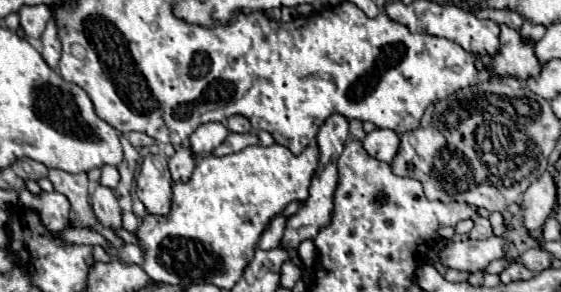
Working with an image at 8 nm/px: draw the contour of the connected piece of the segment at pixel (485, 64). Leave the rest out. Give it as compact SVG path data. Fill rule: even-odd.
M501 24L501 48L497 56L473 56L477 60L479 70L487 70L489 74L501 78L515 78L515 80L529 80L529 76L539 76L545 68L535 52L535 40L523 38L517 28Z

